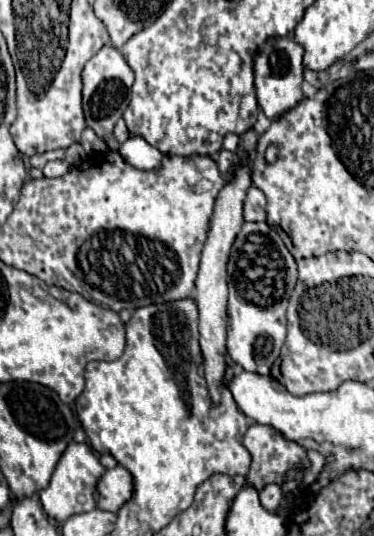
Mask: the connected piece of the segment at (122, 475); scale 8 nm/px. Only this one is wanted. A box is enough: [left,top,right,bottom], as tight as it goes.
[97,465,133,513]

